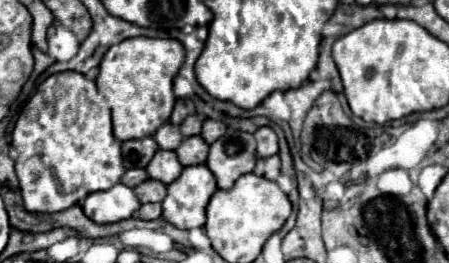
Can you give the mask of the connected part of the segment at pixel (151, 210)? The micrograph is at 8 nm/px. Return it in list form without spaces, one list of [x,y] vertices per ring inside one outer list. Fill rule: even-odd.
[[[161,203],[142,204],[138,210],[138,216],[142,220],[156,220],[156,218],[160,218],[160,214],[162,214]]]

